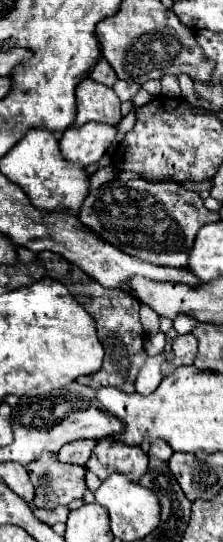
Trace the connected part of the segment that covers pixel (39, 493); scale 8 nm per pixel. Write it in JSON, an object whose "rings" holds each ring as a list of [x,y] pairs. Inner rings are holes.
{"rings":[[[40,454],[36,462],[26,466],[30,482],[34,484],[34,506],[36,508],[56,508],[82,498],[86,484],[86,468],[78,464],[64,464],[56,454]]]}

